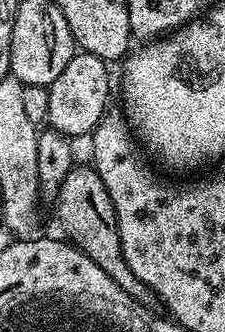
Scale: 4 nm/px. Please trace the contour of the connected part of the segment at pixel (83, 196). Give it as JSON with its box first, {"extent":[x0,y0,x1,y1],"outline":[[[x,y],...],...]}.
{"extent":[56,164,155,304],"outline":[[[75,164],[71,166],[68,176],[60,184],[56,195],[58,201],[58,218],[66,229],[65,237],[73,245],[85,252],[88,260],[96,264],[103,272],[108,272],[124,292],[128,292],[136,301],[150,304],[155,301],[154,293],[136,276],[132,276],[132,268],[122,255],[120,248],[120,228],[116,224],[116,208],[112,208],[112,196],[108,196],[108,188],[104,188],[104,180],[94,171],[93,165]]]}

